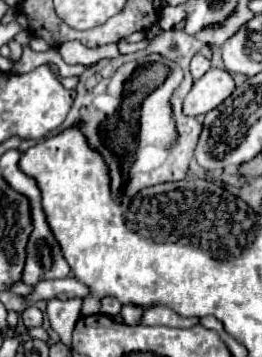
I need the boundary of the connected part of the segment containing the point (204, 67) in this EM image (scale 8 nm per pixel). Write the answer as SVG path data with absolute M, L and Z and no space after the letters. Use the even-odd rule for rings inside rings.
M194 55L192 63L190 63L192 79L194 79L194 81L196 81L196 79L200 79L208 69L210 69L210 61L208 61L206 57L202 57L202 55Z

